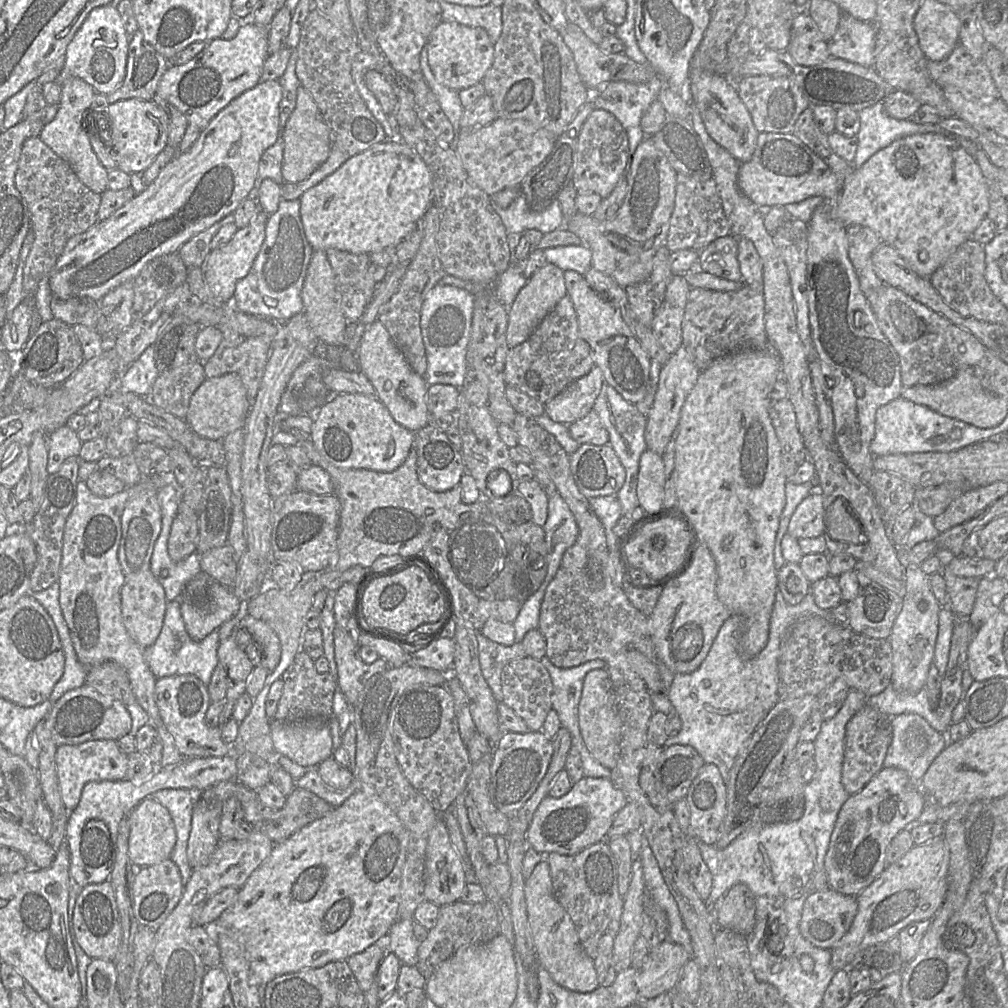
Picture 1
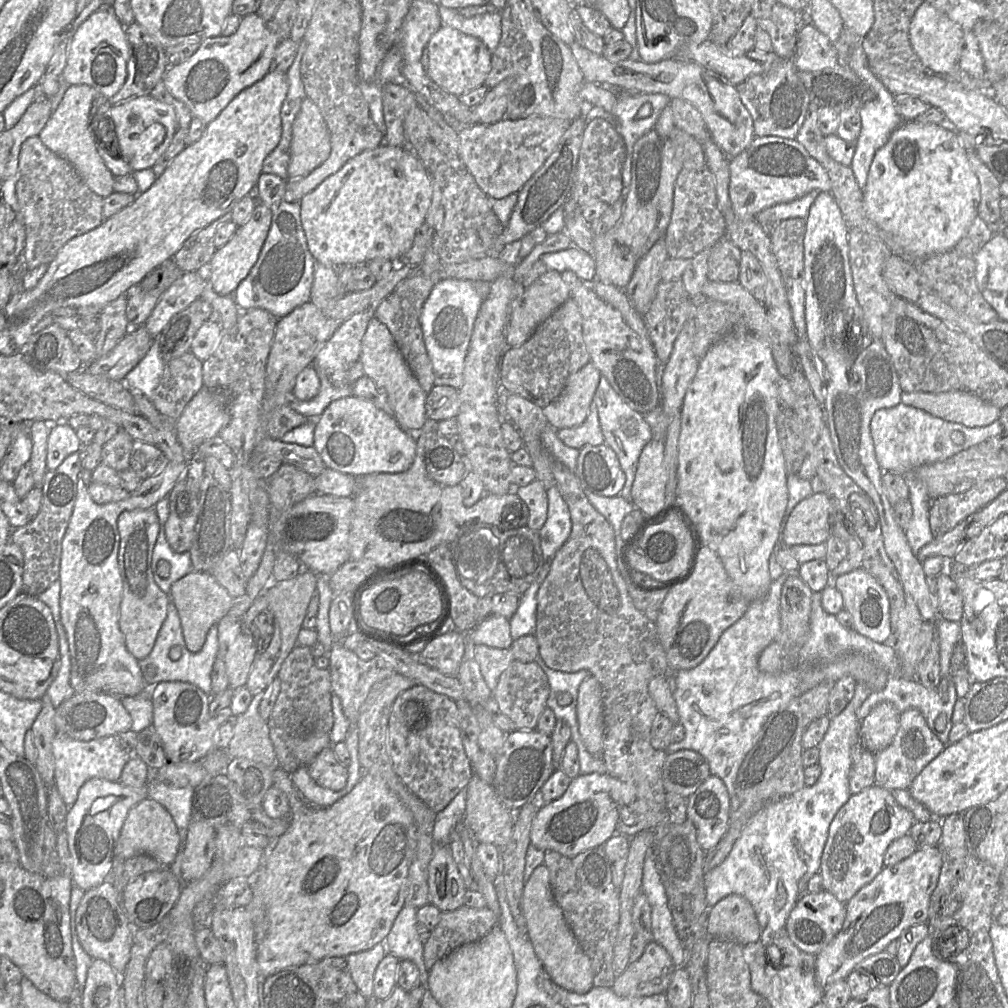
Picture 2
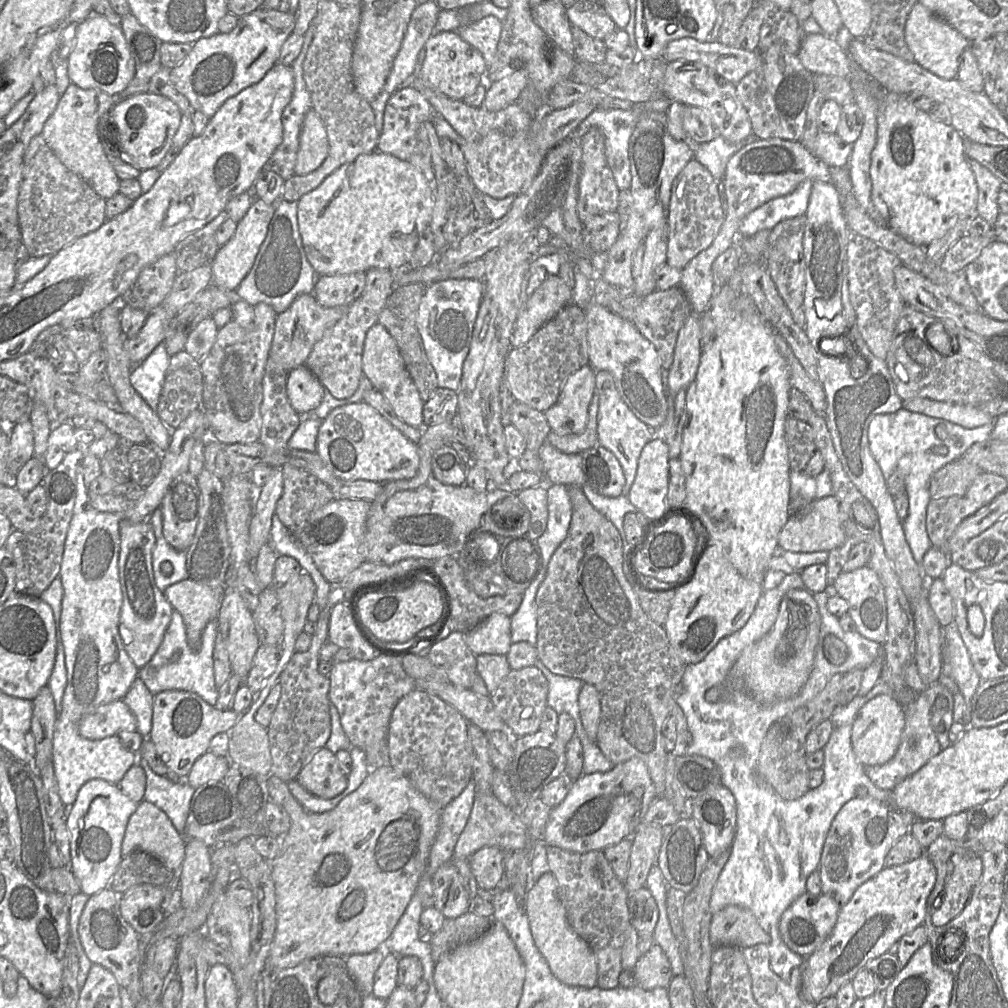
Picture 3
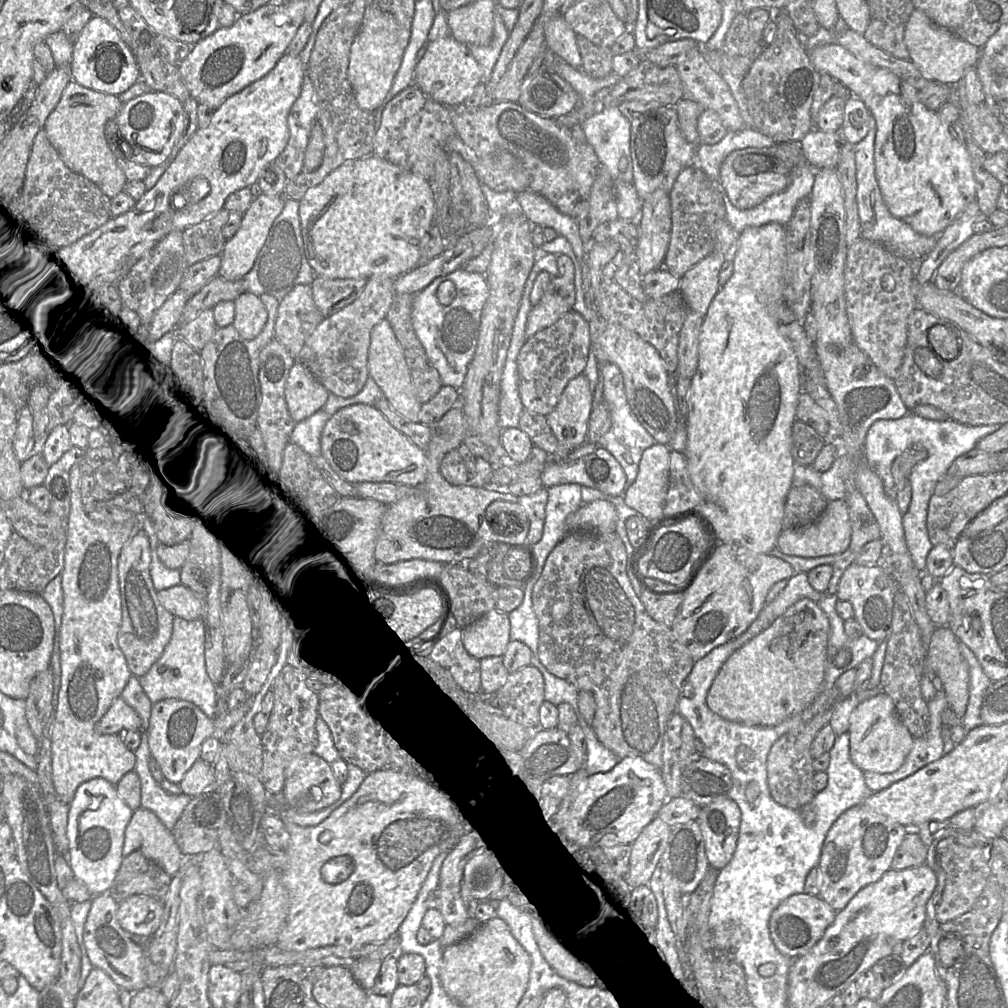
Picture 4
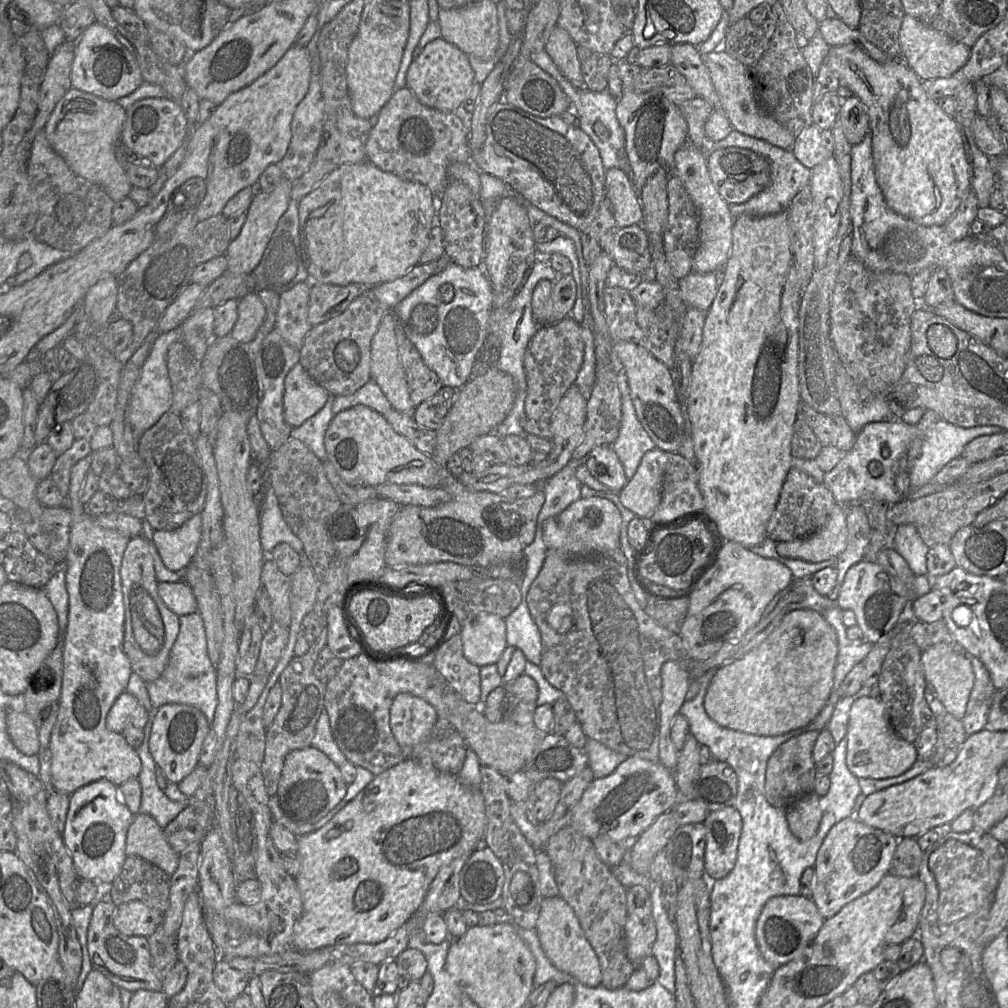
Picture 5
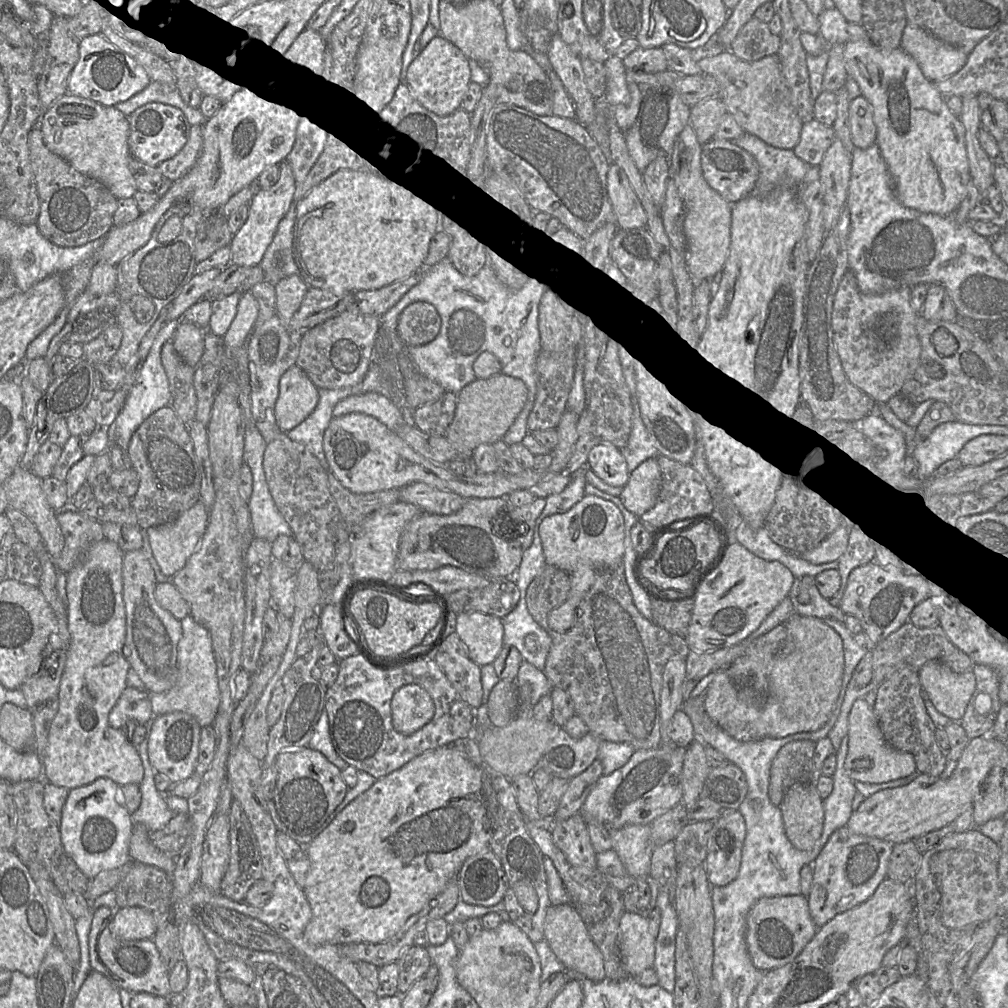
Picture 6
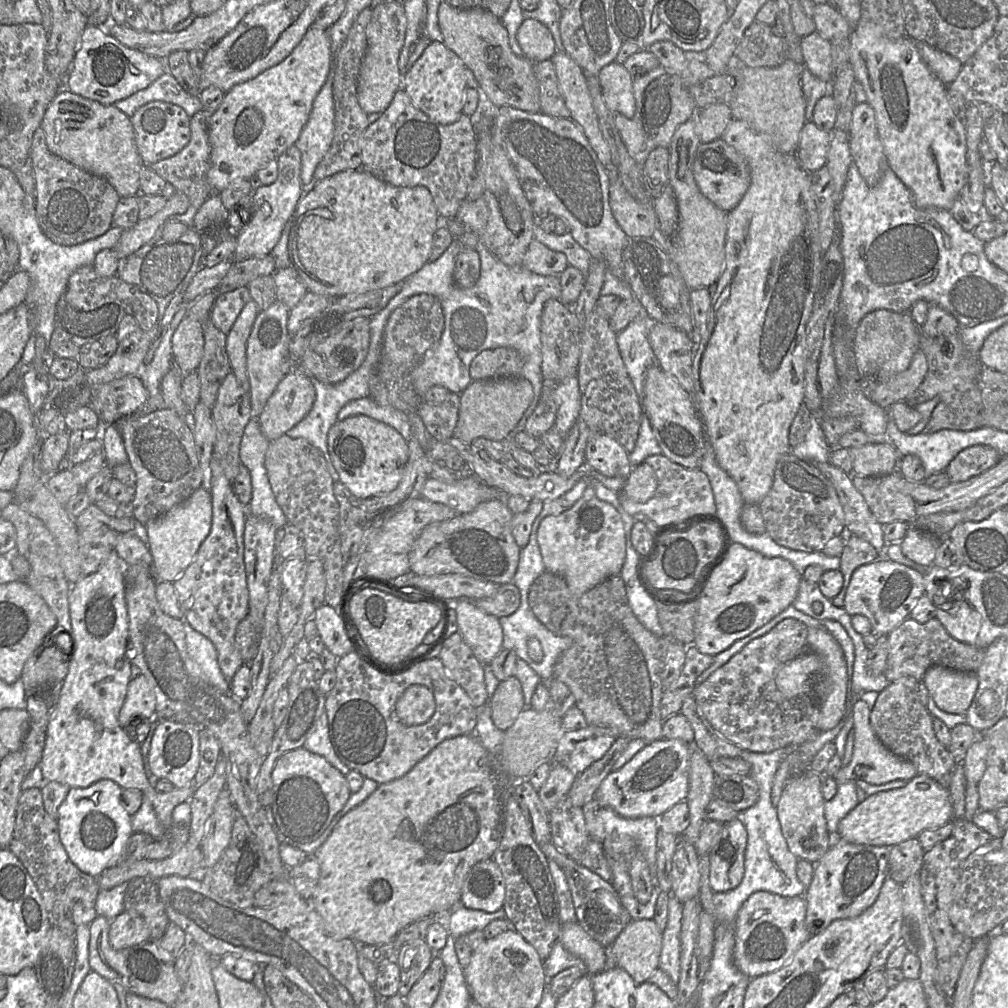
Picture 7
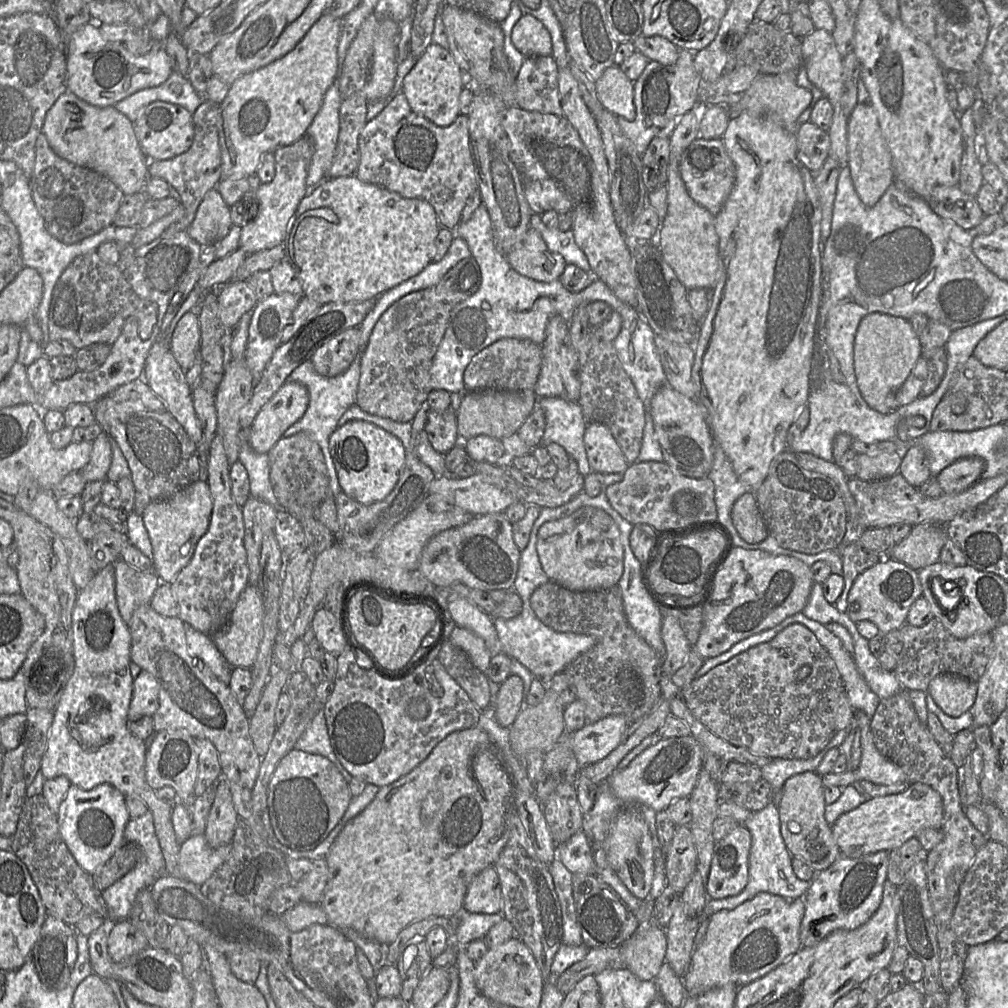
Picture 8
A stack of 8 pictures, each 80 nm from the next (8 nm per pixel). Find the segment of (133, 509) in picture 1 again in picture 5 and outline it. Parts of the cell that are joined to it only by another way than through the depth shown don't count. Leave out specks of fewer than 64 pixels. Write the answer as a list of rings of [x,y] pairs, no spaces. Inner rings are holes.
[[[143,535],[129,540],[122,558],[120,577],[125,615],[123,652],[132,671],[145,683],[152,682],[161,676],[168,663],[180,623],[179,616],[166,607],[158,594],[153,557],[149,542]]]

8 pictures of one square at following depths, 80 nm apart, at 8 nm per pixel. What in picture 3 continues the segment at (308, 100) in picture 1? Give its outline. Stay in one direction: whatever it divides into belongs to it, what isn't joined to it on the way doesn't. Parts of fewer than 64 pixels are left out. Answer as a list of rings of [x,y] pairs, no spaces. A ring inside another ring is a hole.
[[[311,108],[305,115],[294,168],[295,175],[307,175],[318,169],[329,152],[325,126],[318,113]]]

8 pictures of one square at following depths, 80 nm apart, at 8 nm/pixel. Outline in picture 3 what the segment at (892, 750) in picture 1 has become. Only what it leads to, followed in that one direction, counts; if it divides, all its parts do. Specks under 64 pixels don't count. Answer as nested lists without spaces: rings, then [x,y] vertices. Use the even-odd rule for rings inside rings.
[[[936,681],[928,686],[924,692],[917,694],[915,700],[904,708],[905,726],[894,757],[883,765],[865,767],[866,775],[876,787],[883,790],[892,790],[897,784],[917,772],[931,758],[941,752],[942,748],[930,723],[931,709],[938,696],[946,697],[949,703],[950,699],[944,694],[944,687]]]

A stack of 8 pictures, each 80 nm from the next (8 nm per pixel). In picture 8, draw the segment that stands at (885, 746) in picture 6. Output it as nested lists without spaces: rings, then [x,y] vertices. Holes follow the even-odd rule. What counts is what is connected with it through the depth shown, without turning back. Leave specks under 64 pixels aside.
[[[854,712],[855,722],[860,730],[861,760],[859,767],[843,773],[828,773],[822,778],[823,786],[838,786],[845,788],[856,781],[868,780],[875,784],[890,785],[906,782],[907,776],[903,770],[880,754],[873,740],[870,719],[865,712]]]

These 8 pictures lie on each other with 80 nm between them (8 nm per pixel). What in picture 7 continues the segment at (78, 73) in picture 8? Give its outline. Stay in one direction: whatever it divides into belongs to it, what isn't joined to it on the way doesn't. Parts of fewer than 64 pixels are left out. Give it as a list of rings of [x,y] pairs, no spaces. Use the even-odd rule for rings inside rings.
[[[88,24],[81,35],[62,88],[67,88],[72,93],[97,101],[102,105],[114,105],[147,88],[165,71],[165,60],[128,48],[109,34],[105,27]]]

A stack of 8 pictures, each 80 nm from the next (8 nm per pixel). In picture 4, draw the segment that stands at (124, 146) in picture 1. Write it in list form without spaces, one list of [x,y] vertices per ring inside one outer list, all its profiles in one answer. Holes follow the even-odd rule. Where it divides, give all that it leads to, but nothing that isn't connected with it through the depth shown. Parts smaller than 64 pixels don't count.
[[[149,91],[124,104],[115,117],[122,137],[142,157],[149,168],[165,165],[178,147],[184,130],[183,104],[175,97]]]

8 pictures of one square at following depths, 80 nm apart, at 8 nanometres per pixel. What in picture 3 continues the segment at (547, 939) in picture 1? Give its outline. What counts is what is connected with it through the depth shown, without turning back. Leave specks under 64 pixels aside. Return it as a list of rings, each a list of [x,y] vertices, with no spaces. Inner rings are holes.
[[[552,872],[544,873],[527,892],[524,909],[534,942],[555,977],[569,986],[597,986],[598,968],[595,954],[569,924],[566,909],[558,896],[557,880]]]

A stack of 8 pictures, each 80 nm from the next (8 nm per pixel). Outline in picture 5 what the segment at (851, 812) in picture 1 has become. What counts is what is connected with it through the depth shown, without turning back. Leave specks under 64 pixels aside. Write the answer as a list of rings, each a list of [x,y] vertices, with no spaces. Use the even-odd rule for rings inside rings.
[[[855,816],[835,824],[818,850],[811,899],[824,919],[835,915],[842,907],[874,888],[888,873],[897,847],[895,836],[859,821]]]

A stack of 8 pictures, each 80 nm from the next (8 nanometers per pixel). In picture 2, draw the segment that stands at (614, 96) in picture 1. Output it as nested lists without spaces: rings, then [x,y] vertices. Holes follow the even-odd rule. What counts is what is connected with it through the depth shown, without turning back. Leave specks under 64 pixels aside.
[[[617,92],[617,101],[610,111],[598,106],[586,105],[583,118],[585,123],[603,118],[610,122],[622,136],[626,147],[626,157],[622,167],[622,184],[625,190],[631,181],[631,163],[635,142],[654,128],[663,109],[671,99],[662,93]],[[644,104],[652,107],[650,116],[638,119],[638,111]]]

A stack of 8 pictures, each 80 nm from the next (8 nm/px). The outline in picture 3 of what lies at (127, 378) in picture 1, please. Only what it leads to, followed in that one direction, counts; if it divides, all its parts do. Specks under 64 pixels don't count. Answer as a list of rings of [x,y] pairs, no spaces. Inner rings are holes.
[[[162,342],[130,373],[130,382],[137,393],[156,411],[164,385],[170,356]]]

